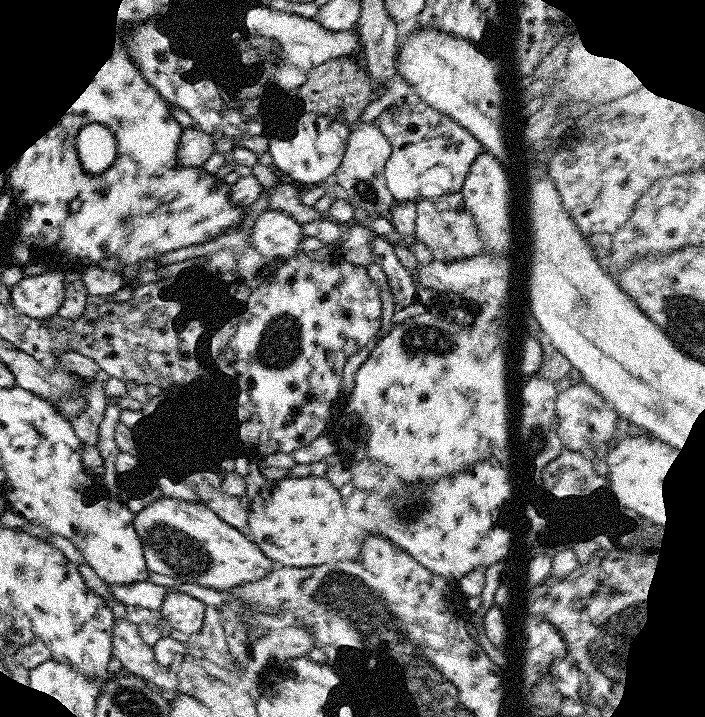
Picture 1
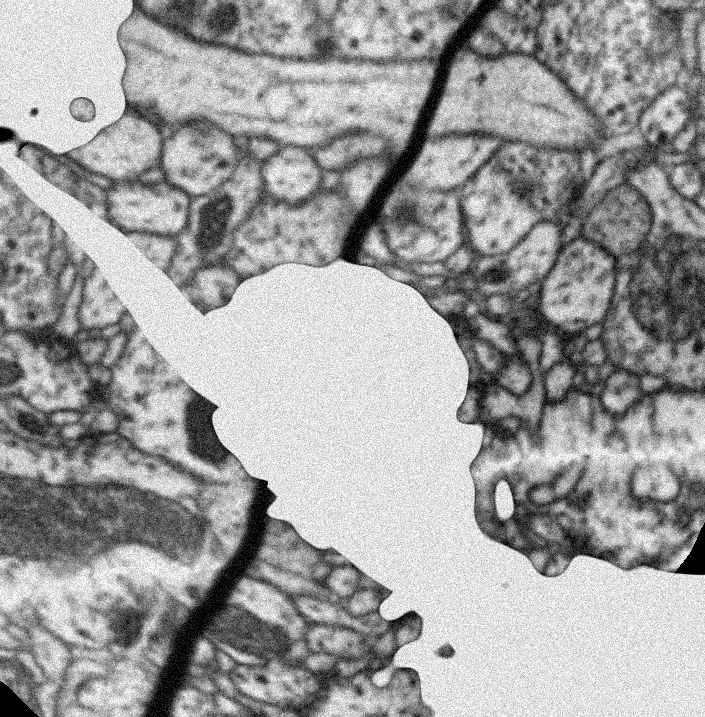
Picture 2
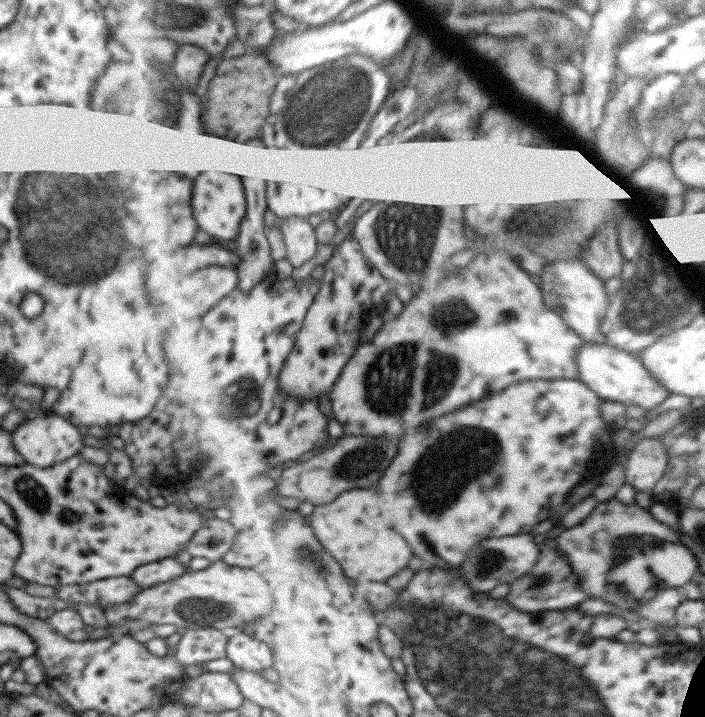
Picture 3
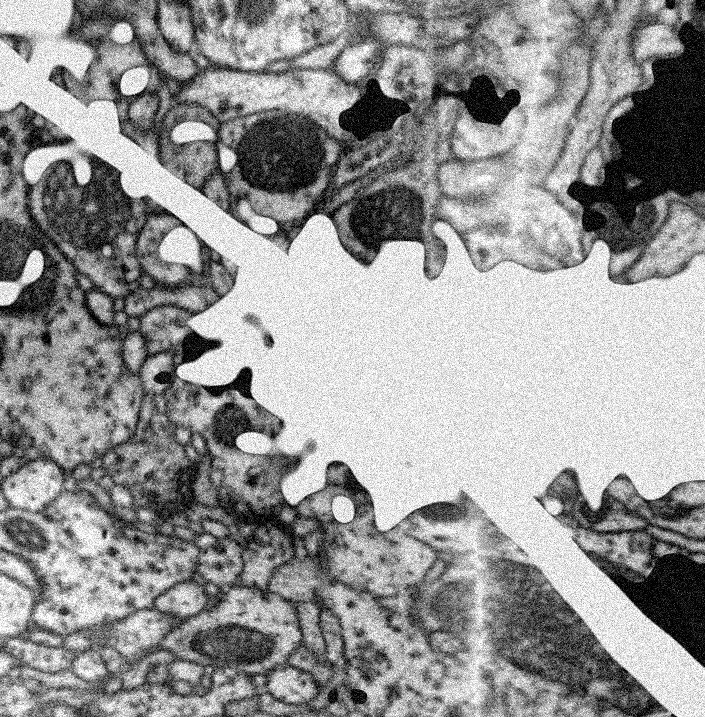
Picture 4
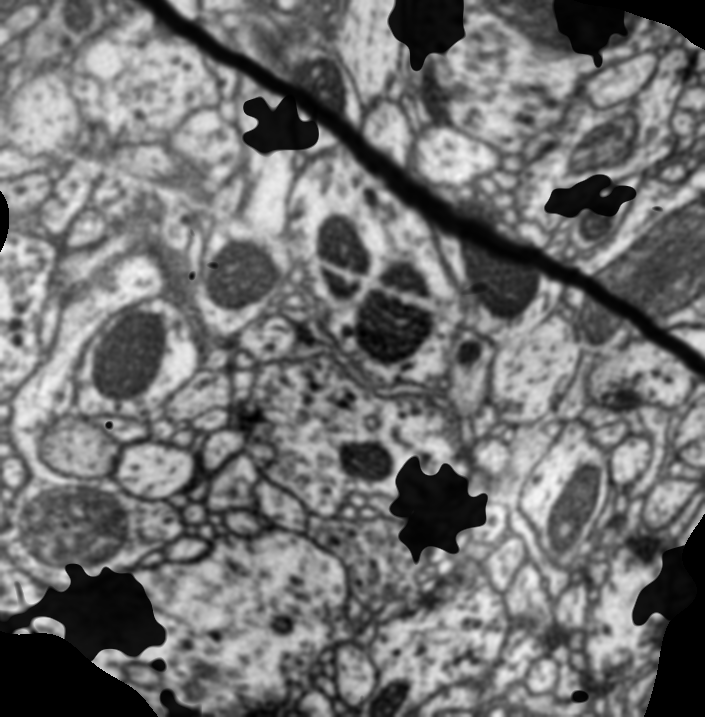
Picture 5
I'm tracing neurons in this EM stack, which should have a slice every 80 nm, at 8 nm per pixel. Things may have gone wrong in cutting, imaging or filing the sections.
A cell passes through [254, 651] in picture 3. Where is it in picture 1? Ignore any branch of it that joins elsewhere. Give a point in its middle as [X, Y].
[184, 614]

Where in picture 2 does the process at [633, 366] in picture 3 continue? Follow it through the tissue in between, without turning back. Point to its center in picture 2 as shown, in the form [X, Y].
[132, 206]

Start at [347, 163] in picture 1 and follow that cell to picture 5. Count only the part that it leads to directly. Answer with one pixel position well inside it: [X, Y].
[201, 393]

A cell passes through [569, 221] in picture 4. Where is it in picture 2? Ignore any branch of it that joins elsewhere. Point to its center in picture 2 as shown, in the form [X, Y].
[292, 172]

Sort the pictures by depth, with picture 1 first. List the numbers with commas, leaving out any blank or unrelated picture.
1, 2, 5, 4, 3

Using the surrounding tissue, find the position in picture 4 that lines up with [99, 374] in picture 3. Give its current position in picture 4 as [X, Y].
[69, 409]

